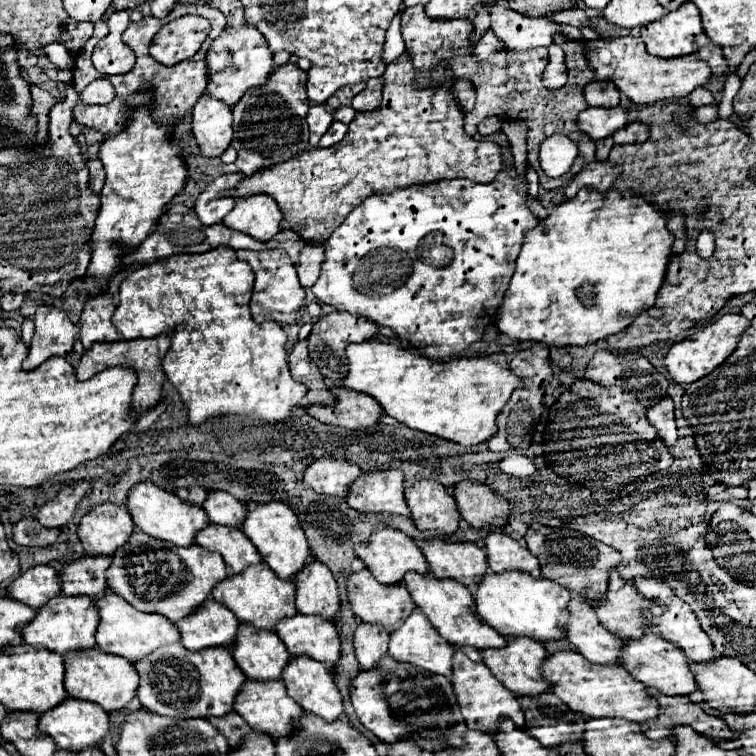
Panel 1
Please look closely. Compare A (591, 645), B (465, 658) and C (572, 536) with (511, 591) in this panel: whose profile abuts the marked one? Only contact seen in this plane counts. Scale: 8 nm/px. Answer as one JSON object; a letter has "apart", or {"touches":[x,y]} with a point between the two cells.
{"A":{"touches":[567,615]},"B":"apart","C":{"touches":[557,582]}}

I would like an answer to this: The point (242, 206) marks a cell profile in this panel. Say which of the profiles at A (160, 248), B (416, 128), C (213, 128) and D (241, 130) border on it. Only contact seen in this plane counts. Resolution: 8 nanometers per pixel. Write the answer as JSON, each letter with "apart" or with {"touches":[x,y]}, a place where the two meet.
{"A":{"touches":[248,234]},"B":{"touches":[271,199]},"C":"apart","D":"apart"}

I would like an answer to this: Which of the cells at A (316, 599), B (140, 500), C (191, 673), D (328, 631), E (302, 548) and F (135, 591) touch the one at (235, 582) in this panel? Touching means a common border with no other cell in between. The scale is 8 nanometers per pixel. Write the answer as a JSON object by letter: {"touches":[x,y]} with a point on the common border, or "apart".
{"A":{"touches":[295,596]},"B":"apart","C":"apart","D":{"touches":[284,618]},"E":{"touches":[275,572]},"F":{"touches":[216,583]}}

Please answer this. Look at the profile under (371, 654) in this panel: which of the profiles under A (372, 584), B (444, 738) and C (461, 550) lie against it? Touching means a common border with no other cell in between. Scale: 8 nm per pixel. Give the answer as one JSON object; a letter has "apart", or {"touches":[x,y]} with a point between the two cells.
{"A":{"touches":[378,624]},"B":{"touches":[375,664]},"C":"apart"}

